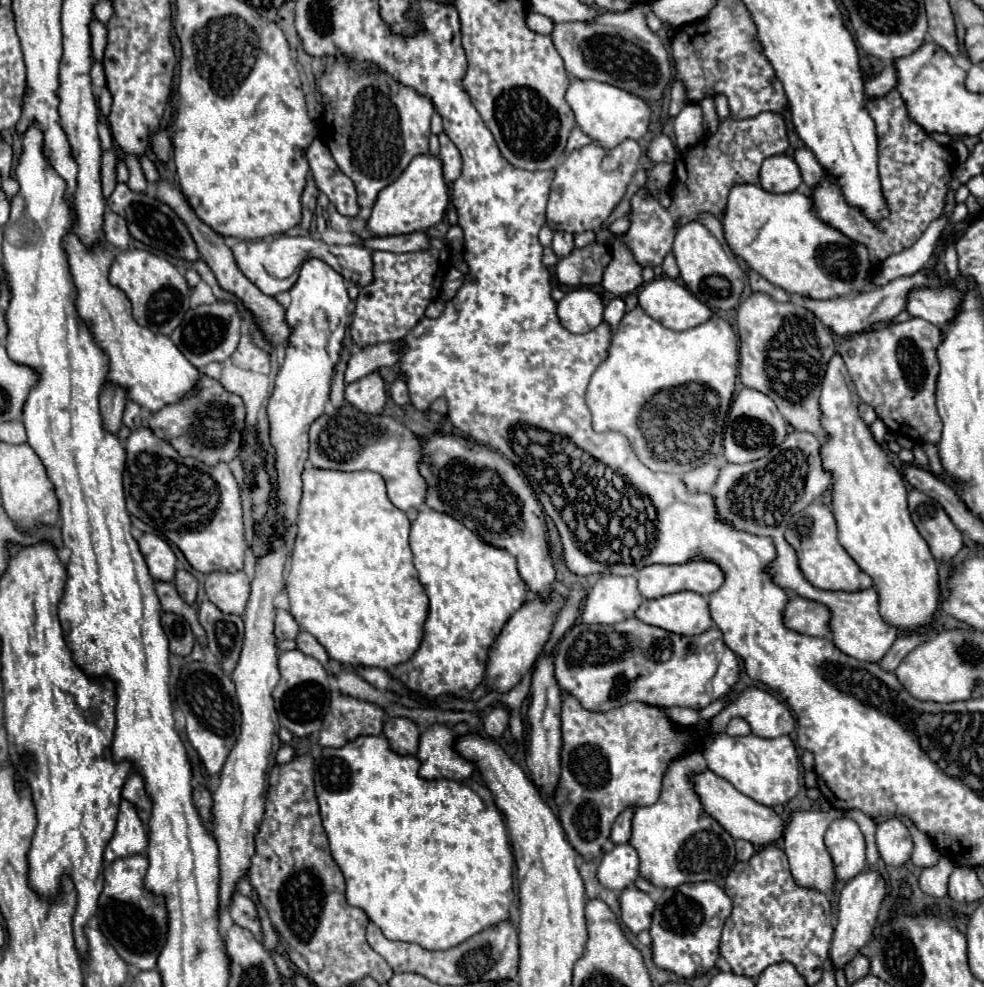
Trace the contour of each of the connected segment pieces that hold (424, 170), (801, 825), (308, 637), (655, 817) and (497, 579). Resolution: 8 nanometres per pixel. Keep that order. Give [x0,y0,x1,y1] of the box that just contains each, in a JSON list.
[[367,156,449,238],[783,808,843,892],[297,630,329,664],[629,752,735,888],[395,508,527,700]]

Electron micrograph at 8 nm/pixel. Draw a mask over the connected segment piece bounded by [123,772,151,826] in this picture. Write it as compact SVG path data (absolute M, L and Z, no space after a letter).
M139 772L129 774L129 778L123 786L123 798L135 804L141 822L147 826L149 818L151 818L151 798L145 792L145 782L143 782L143 776Z

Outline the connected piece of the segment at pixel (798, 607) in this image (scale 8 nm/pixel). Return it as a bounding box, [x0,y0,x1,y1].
[783,594,829,636]

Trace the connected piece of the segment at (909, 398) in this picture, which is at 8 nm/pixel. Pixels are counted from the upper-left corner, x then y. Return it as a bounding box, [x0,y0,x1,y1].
[837,318,943,442]

